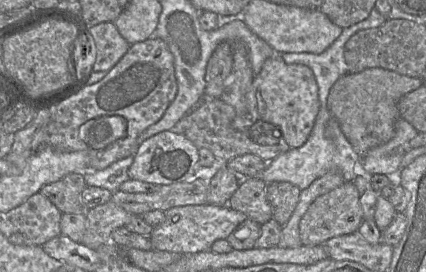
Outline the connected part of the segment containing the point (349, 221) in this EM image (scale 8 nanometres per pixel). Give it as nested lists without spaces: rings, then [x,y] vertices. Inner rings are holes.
[[[344,181],[341,186],[317,197],[300,220],[299,233],[302,244],[323,245],[330,238],[357,232],[364,220],[360,196],[353,181]]]

